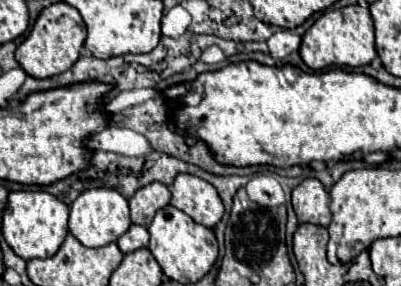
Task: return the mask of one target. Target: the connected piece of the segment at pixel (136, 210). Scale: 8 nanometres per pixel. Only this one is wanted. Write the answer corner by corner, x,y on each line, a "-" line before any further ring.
151,182
151,186
139,188
131,198
129,198
129,208
131,208
131,222
149,226
155,212
165,208
171,200
171,192
167,186
161,182

